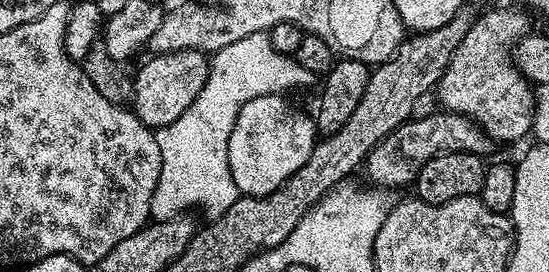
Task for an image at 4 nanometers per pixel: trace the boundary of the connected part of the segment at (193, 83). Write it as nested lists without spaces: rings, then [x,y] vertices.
[[[181,50],[147,57],[147,62],[133,75],[132,109],[145,126],[161,128],[172,124],[200,96],[200,88],[208,80],[210,58],[201,50]]]

